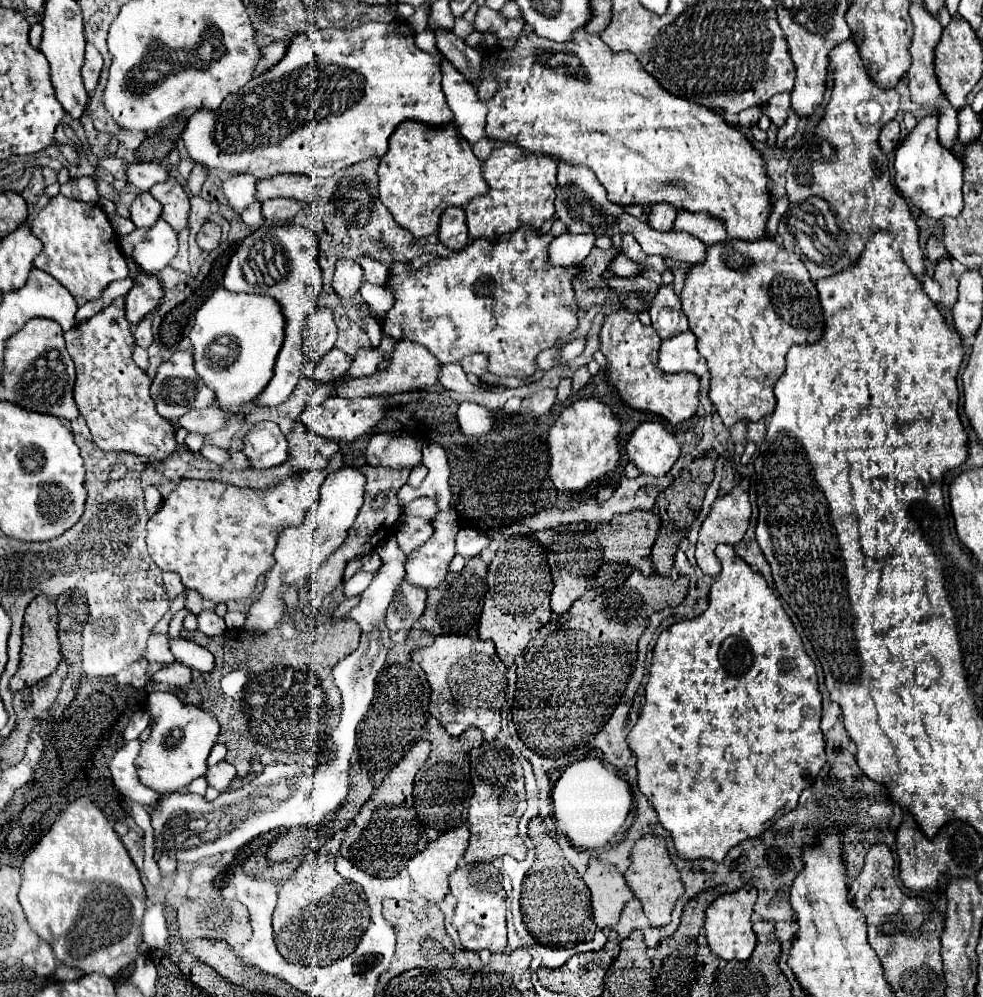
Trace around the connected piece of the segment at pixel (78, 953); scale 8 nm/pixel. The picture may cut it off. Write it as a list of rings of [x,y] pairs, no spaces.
[[[80,797],[76,799],[72,805],[68,805],[64,811],[60,812],[60,817],[56,819],[56,823],[50,827],[50,831],[40,839],[40,843],[36,845],[36,849],[24,859],[22,863],[22,887],[20,887],[20,893],[18,893],[18,899],[20,899],[20,905],[26,913],[26,919],[30,923],[30,927],[46,941],[50,943],[50,947],[54,949],[54,955],[56,959],[60,959],[64,965],[68,967],[76,967],[76,969],[82,969],[84,973],[100,973],[100,975],[106,975],[106,977],[116,977],[122,969],[126,969],[128,965],[132,965],[138,957],[138,943],[142,939],[142,931],[140,931],[140,921],[142,921],[142,915],[144,915],[144,909],[146,909],[146,891],[144,891],[144,885],[140,881],[140,873],[136,869],[136,865],[132,863],[128,851],[124,849],[120,837],[116,835],[116,831],[112,829],[108,817],[88,799],[88,797]]]

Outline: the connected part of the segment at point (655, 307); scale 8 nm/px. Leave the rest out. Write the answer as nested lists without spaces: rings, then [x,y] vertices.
[[[666,285],[666,287],[662,287],[662,289],[658,289],[658,293],[656,293],[656,297],[654,297],[654,301],[652,301],[652,307],[650,307],[650,315],[652,315],[652,323],[656,325],[656,321],[658,321],[658,315],[660,313],[664,313],[670,305],[674,307],[674,303],[678,305],[680,301],[678,301],[678,297],[674,295],[674,289],[670,287],[670,285]]]

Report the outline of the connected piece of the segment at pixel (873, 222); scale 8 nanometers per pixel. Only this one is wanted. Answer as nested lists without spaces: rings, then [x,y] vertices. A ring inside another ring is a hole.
[[[852,37],[846,39],[844,43],[840,43],[838,47],[834,47],[834,51],[830,53],[830,63],[834,67],[834,89],[832,89],[830,103],[826,105],[826,115],[816,127],[816,137],[822,143],[830,145],[830,157],[810,157],[810,155],[798,157],[796,155],[790,159],[790,165],[786,171],[786,191],[788,191],[790,205],[778,225],[782,245],[786,251],[798,253],[802,257],[812,281],[818,281],[822,277],[830,277],[830,275],[836,275],[836,273],[852,267],[858,261],[858,255],[862,255],[862,249],[872,239],[872,235],[876,231],[888,231],[900,243],[902,257],[904,257],[906,265],[910,267],[914,279],[918,279],[918,283],[922,283],[922,277],[926,273],[926,259],[920,249],[918,225],[912,219],[906,199],[902,199],[902,195],[894,187],[892,177],[890,177],[888,157],[884,155],[884,151],[878,145],[878,135],[880,135],[882,127],[888,121],[892,121],[898,113],[900,95],[896,89],[884,91],[884,89],[876,87],[876,83],[866,73],[866,67],[858,55],[858,49],[854,47]],[[870,99],[874,99],[882,105],[882,117],[874,125],[862,125],[856,119],[856,107],[862,101],[870,101]]]

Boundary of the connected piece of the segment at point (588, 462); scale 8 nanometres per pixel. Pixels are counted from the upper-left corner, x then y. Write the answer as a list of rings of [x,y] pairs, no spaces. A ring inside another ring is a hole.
[[[582,399],[566,407],[548,431],[550,479],[556,491],[582,491],[592,481],[612,473],[620,463],[620,419],[598,399]]]

